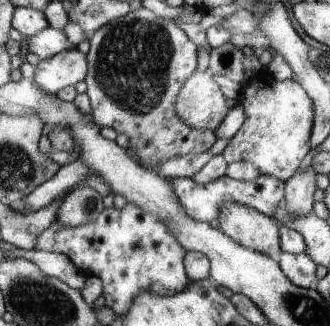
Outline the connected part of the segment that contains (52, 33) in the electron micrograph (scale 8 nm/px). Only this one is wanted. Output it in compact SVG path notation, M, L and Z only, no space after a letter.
M46 27L45 30L32 36L23 36L19 43L25 45L31 53L35 53L41 60L73 47L63 30L51 27Z

